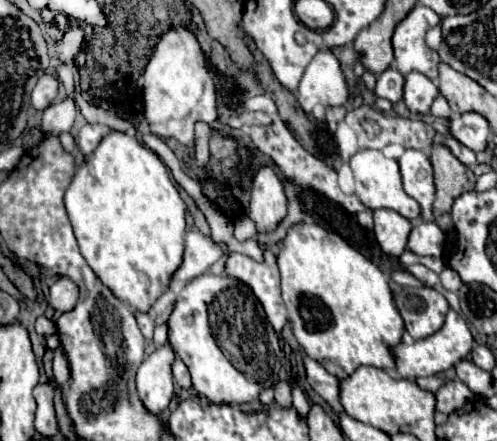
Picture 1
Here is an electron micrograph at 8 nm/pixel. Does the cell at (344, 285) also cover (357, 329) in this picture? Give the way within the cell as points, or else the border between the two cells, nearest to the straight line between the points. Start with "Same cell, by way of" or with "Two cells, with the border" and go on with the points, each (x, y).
Same cell, by way of (346, 318)

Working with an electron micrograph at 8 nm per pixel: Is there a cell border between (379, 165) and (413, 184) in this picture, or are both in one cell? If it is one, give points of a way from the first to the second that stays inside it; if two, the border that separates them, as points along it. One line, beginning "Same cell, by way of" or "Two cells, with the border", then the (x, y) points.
Two cells, with the border (398, 160), (404, 191), (420, 203), (422, 208), (421, 220)

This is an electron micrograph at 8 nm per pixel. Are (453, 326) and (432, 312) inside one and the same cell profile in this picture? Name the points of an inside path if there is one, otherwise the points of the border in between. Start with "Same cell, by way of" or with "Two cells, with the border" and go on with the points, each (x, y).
Two cells, with the border (412, 340), (425, 339), (439, 331), (444, 324), (448, 311), (452, 308)

